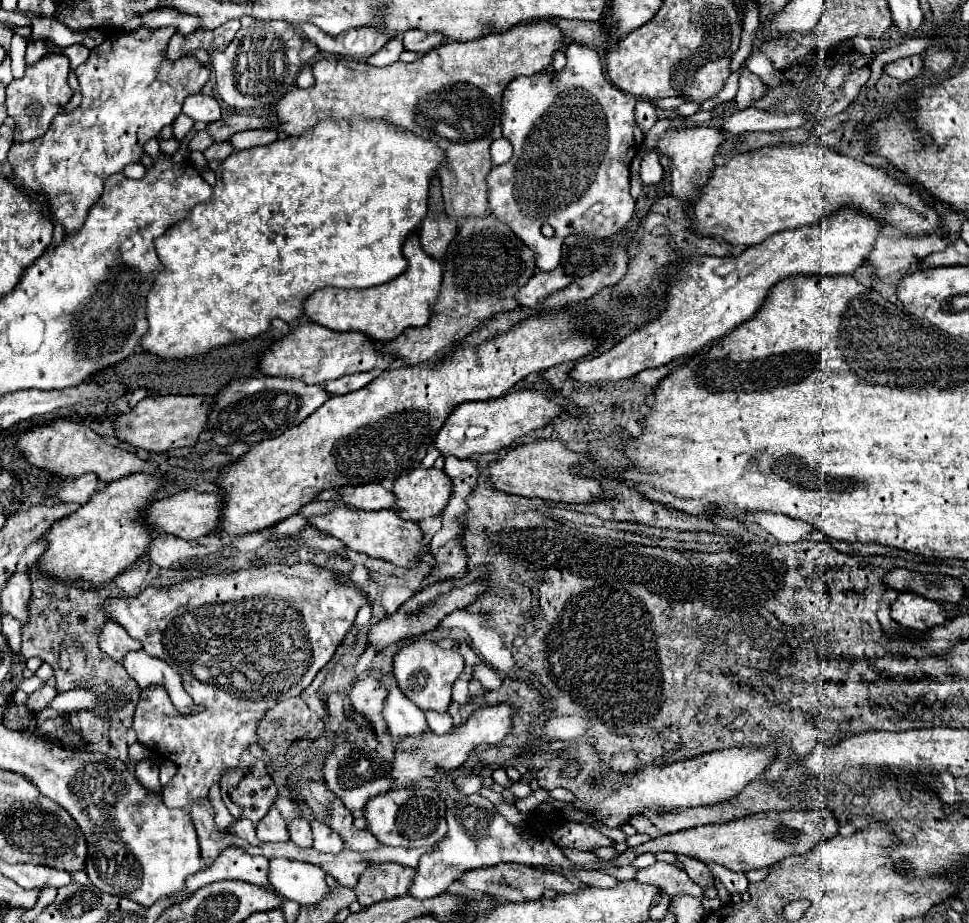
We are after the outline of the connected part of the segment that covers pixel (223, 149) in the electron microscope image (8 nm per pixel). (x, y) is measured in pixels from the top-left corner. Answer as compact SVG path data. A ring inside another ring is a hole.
M225 141L225 143L213 143L209 149L203 151L203 155L205 155L207 161L213 161L213 159L223 161L223 159L227 159L231 153L233 153L233 147L231 147L229 141Z

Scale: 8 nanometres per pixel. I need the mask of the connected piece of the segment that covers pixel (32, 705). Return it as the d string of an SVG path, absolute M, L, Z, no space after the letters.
M47 683L41 691L35 691L35 693L31 693L29 697L27 697L27 703L25 703L25 707L27 707L27 711L31 713L31 715L37 715L41 709L45 709L49 703L51 703L51 699L57 695L57 689L51 685L51 683Z

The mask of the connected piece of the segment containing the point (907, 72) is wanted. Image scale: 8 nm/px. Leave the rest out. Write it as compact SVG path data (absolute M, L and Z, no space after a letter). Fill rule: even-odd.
M919 53L919 55L911 55L911 57L901 57L897 61L891 61L883 67L883 73L888 74L891 77L897 77L897 79L913 79L921 73L923 69L923 55L925 53Z

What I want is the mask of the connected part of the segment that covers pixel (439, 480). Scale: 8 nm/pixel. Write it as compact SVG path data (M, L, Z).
M419 467L395 481L393 511L411 521L437 517L445 509L451 491L451 481L443 471Z

